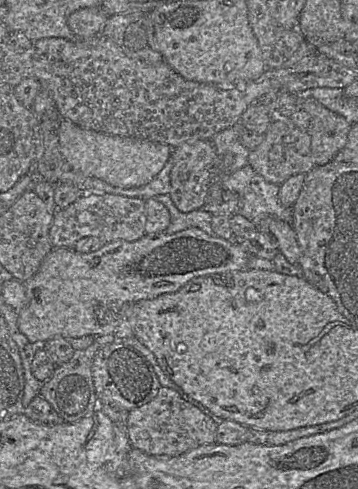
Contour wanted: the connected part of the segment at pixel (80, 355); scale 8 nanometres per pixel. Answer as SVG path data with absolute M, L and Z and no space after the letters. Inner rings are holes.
M114 335L96 337L93 343L84 350L74 350L72 358L57 366L50 379L44 382L39 395L47 400L64 422L76 422L98 408L97 395L92 378L92 364L97 351L115 341Z

